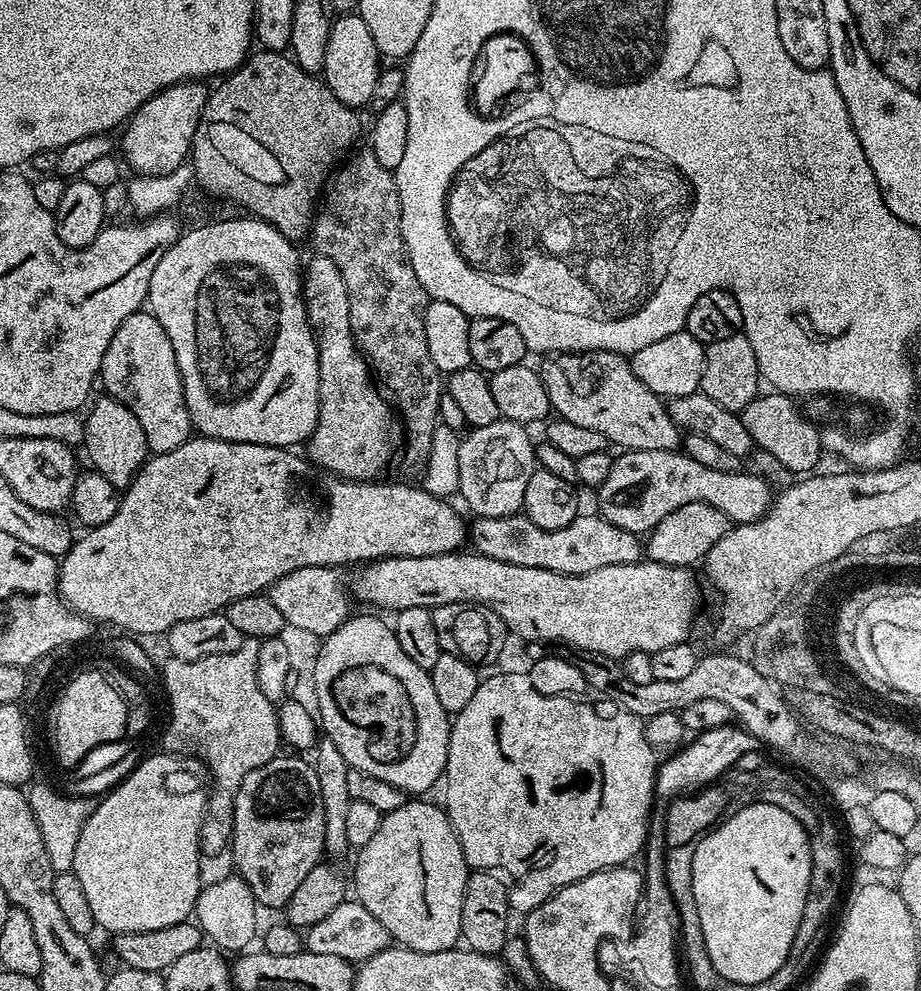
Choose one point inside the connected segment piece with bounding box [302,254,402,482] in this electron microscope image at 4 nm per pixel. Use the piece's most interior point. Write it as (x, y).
(357, 432)

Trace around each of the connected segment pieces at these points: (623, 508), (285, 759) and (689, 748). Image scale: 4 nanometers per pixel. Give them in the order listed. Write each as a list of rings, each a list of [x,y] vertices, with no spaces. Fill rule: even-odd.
[[[624,450],[619,455],[595,496],[600,503],[599,515],[627,532],[651,533],[666,514],[690,503],[705,503],[720,510],[733,525],[749,524],[762,518],[774,499],[773,489],[755,472],[710,470],[710,466],[694,462],[682,450]]]
[[[277,754],[270,762],[266,762],[262,766],[258,766],[254,770],[250,770],[250,774],[246,774],[246,778],[242,778],[242,786],[236,795],[234,802],[234,830],[232,831],[232,843],[230,845],[230,857],[236,863],[235,871],[246,882],[246,886],[253,892],[257,905],[268,908],[283,909],[290,902],[290,894],[294,894],[294,890],[298,890],[298,885],[306,878],[306,874],[310,874],[310,870],[314,870],[316,864],[321,863],[324,851],[324,835],[326,834],[326,822],[324,821],[324,811],[322,810],[322,793],[318,790],[318,774],[311,766],[307,759],[299,760],[299,755],[288,754],[292,756],[284,756],[285,754]]]
[[[735,723],[723,724],[714,730],[693,735],[683,746],[665,755],[668,756],[665,760],[663,757],[659,761],[656,770],[655,799],[671,802],[681,794],[691,794],[701,788],[707,788],[709,784],[715,784],[721,779],[724,773],[733,771],[743,755],[755,753],[757,748],[758,741],[743,726],[737,726]]]

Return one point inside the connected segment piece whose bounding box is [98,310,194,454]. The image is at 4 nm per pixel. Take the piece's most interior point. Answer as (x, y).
(140, 370)

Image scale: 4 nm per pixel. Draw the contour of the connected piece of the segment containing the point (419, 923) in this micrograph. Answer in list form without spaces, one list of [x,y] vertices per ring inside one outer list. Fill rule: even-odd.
[[[428,798],[405,799],[398,810],[381,815],[374,838],[355,855],[355,899],[386,926],[397,945],[415,952],[445,952],[461,943],[462,898],[466,894],[470,869],[450,818],[439,803],[431,804]]]

